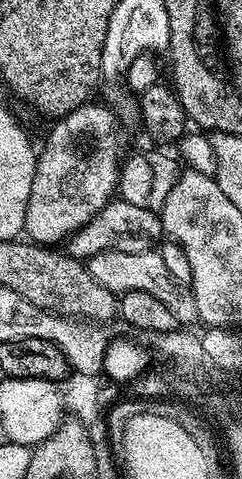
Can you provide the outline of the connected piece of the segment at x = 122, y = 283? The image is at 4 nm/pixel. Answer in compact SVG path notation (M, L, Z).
M153 250L134 253L103 251L102 254L88 259L87 265L91 276L95 276L95 280L99 280L99 284L103 284L103 288L107 288L111 293L120 296L127 292L151 292L151 296L163 300L163 304L167 304L167 308L175 312L178 323L193 324L189 322L198 321L192 289L180 286L175 276L167 272L167 264L163 264L163 256L159 252Z

